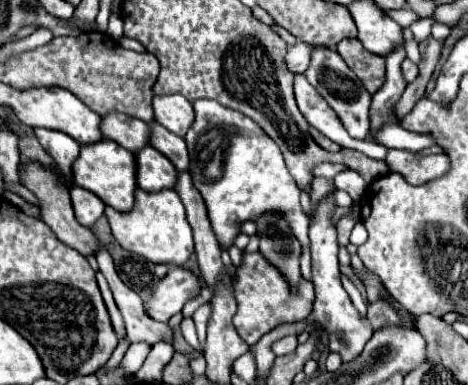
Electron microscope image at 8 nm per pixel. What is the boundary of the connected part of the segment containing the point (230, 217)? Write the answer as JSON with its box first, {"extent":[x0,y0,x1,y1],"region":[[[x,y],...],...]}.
{"extent":[185,99,309,247],"region":[[[199,99],[193,103],[193,109],[195,123],[185,135],[191,159],[189,173],[207,201],[207,213],[219,243],[223,247],[233,245],[235,235],[239,233],[239,223],[247,219],[253,221],[259,213],[279,209],[291,221],[291,229],[301,245],[309,247],[309,219],[299,205],[301,191],[287,171],[277,143],[251,117],[223,107],[217,101]]]}

